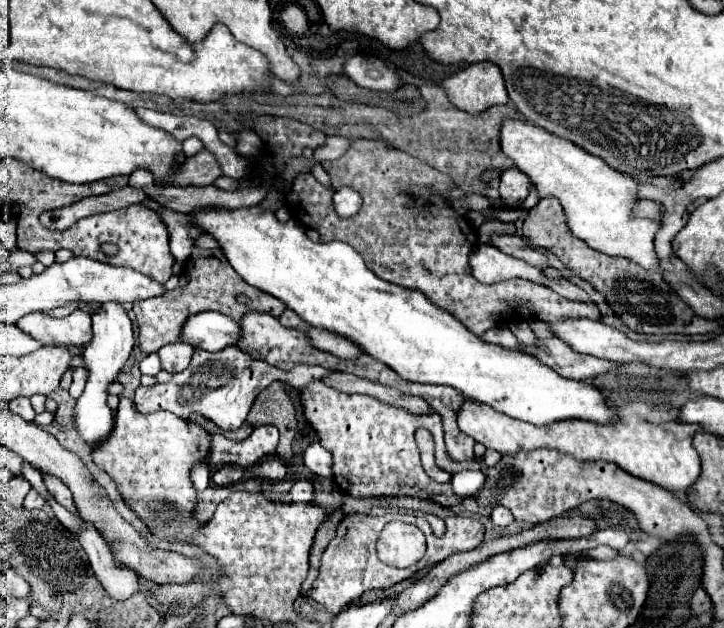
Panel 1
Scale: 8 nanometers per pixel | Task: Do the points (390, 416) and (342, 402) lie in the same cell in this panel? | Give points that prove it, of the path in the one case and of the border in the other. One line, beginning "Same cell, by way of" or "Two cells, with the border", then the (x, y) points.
Same cell, by way of (358, 425), (347, 407)

